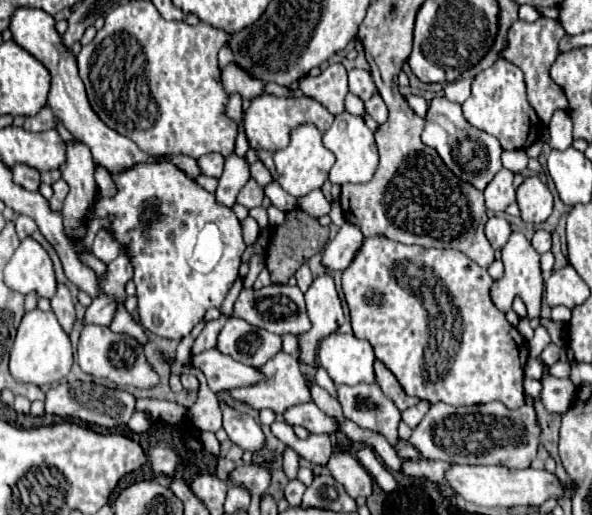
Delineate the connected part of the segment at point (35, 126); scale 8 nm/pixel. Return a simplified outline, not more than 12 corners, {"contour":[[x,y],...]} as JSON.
{"contour":[[45,106],[39,114],[27,116],[23,128],[43,132],[55,128],[51,108]]}

